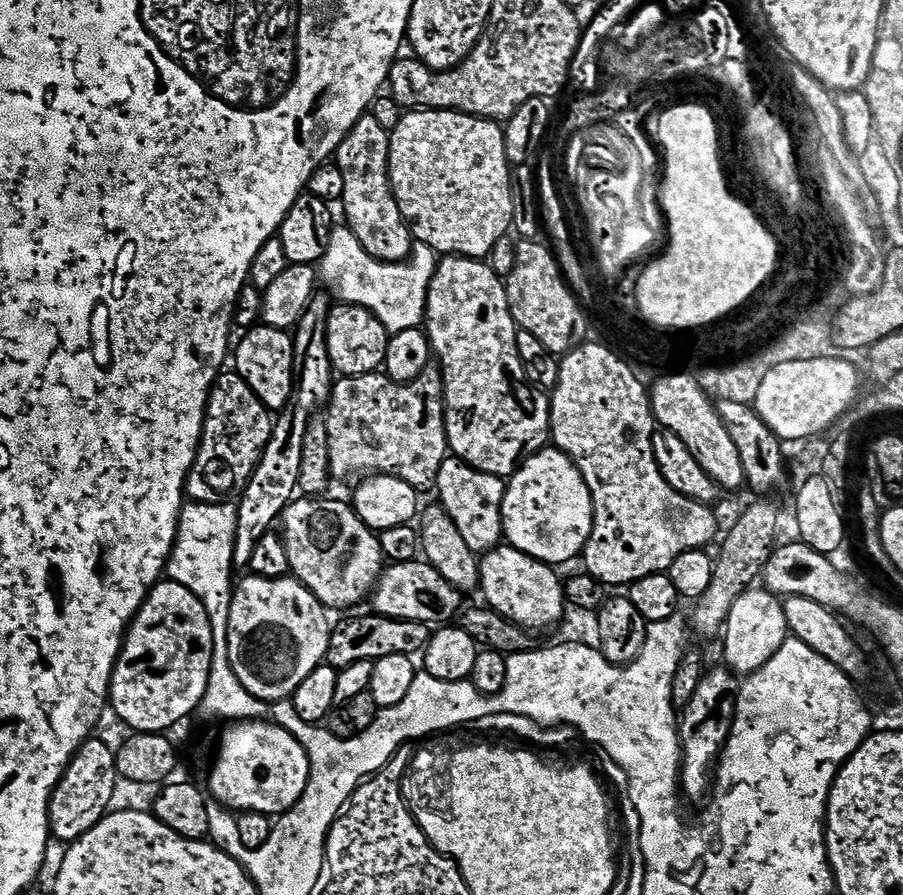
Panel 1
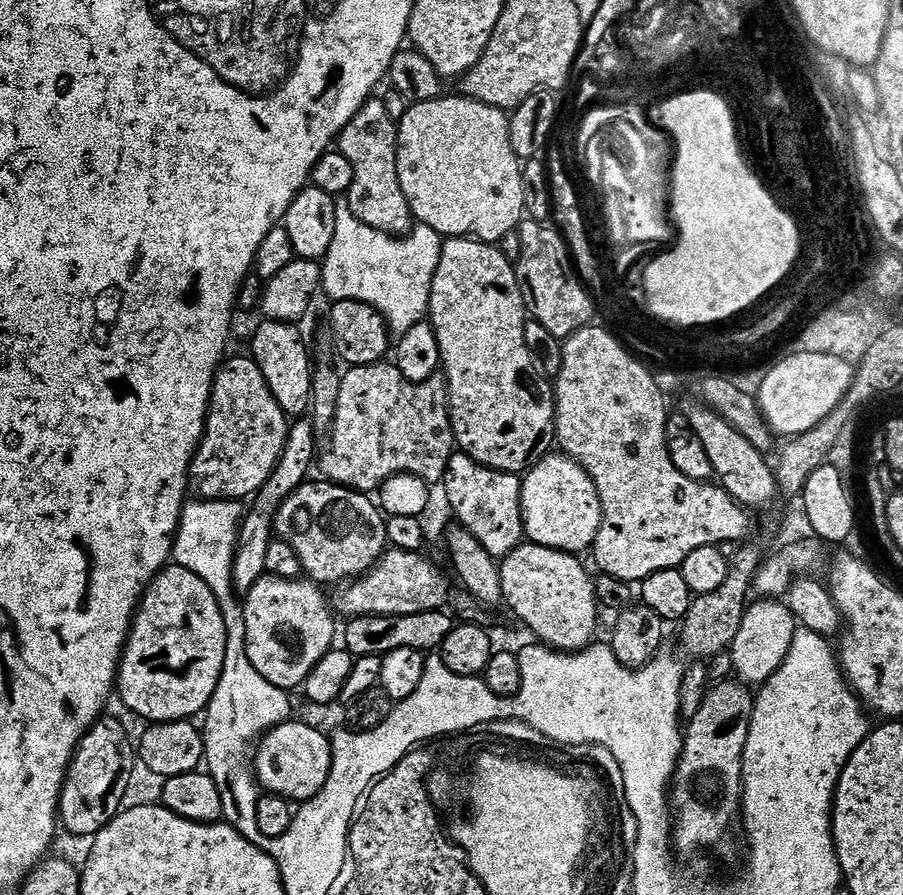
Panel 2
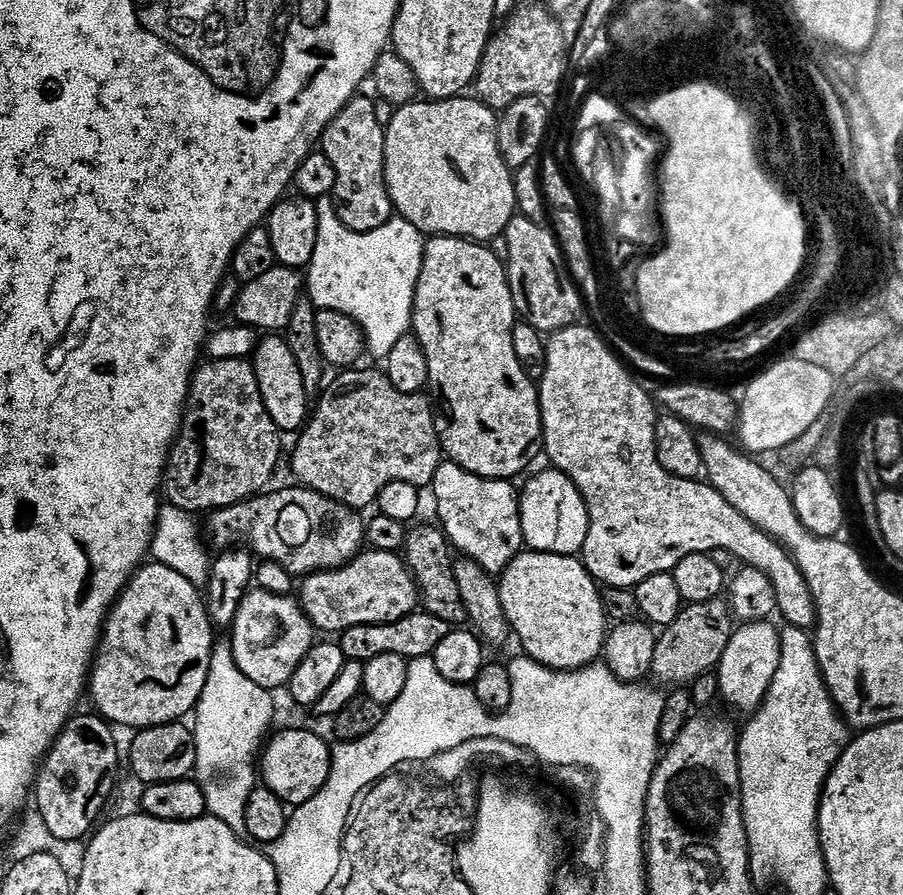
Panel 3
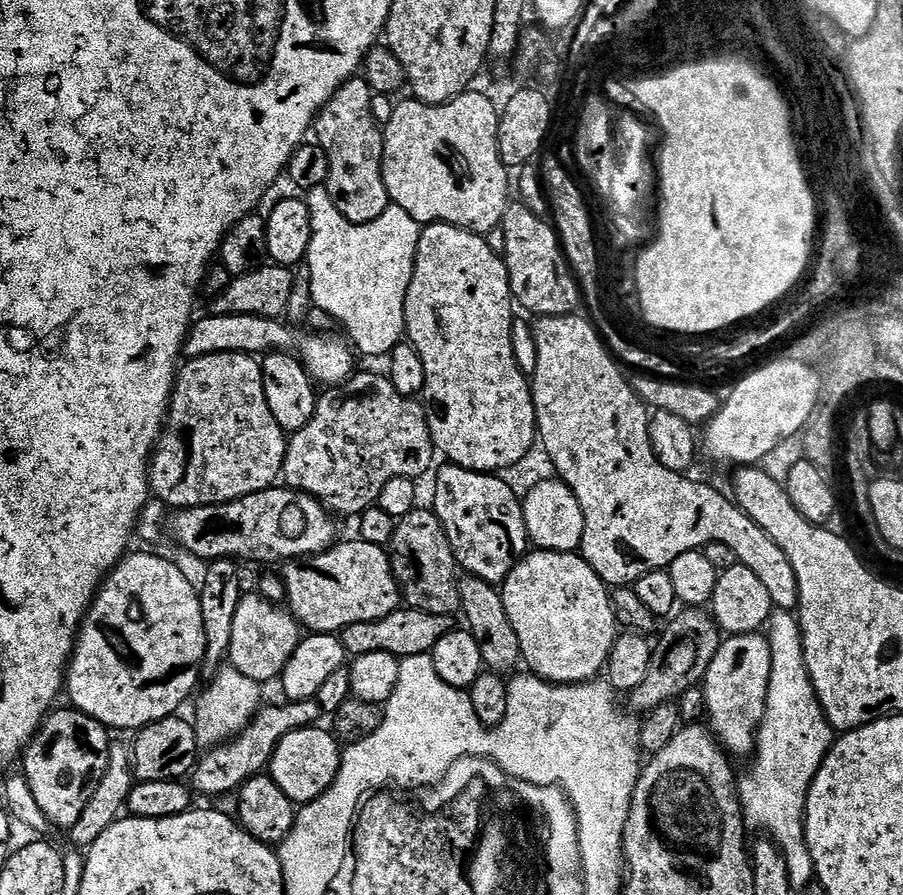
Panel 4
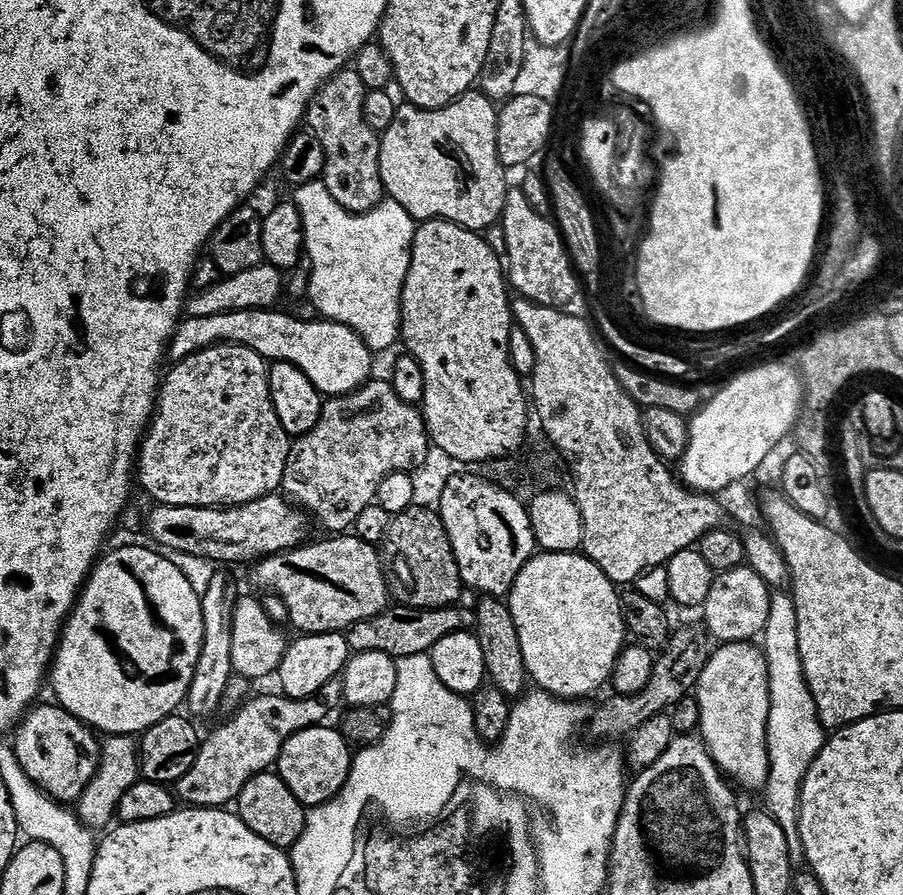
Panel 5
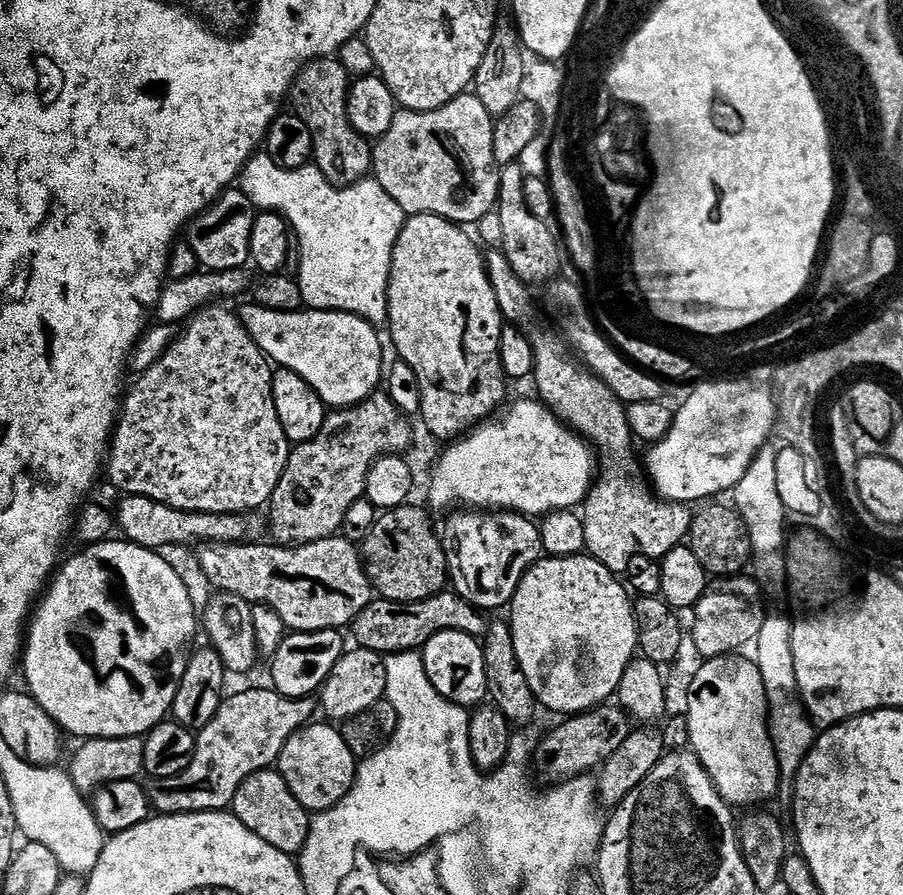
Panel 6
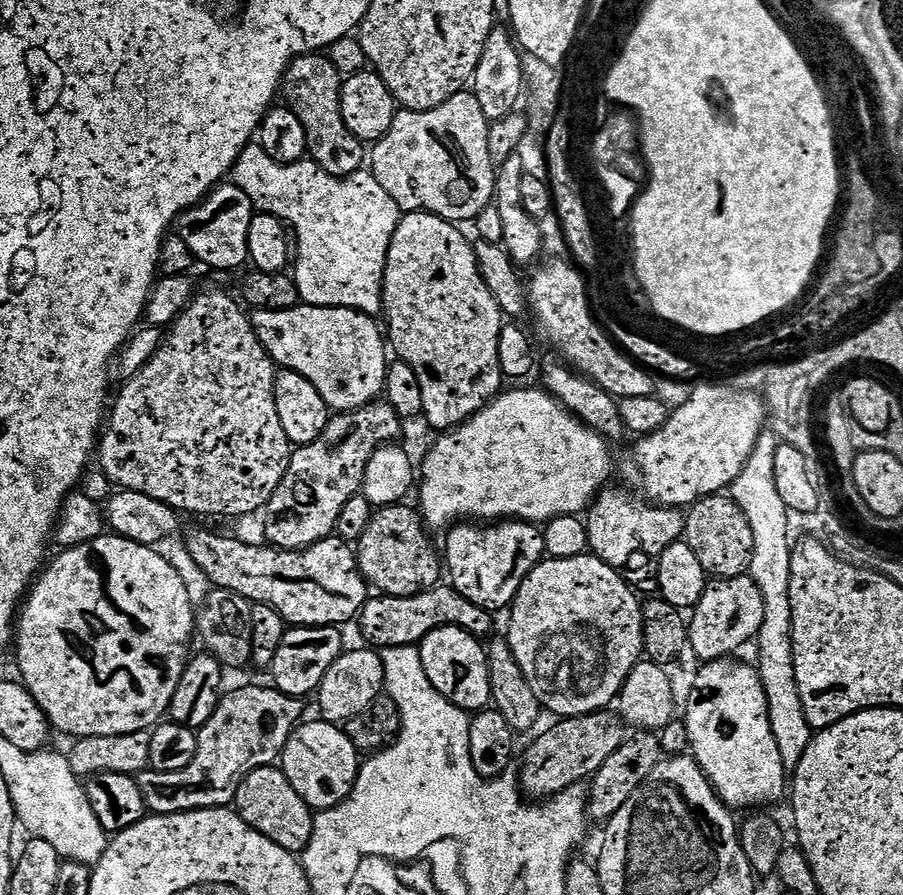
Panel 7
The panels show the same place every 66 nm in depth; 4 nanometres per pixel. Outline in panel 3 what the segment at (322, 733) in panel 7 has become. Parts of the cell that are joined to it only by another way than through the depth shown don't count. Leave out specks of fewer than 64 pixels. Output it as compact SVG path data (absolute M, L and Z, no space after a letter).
M292 728L289 732L278 732L267 741L262 752L263 783L279 800L283 800L285 805L305 804L307 800L314 798L314 794L318 794L318 790L322 790L330 774L332 754L329 745L324 745L322 737L315 736L312 732L303 732L300 728Z

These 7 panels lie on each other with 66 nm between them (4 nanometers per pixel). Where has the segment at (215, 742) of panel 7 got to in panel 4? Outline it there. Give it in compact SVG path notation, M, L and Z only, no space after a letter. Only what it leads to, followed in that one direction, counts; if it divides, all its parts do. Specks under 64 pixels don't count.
M315 699L311 700L293 700L291 702L283 702L284 704L272 704L261 707L256 713L255 718L248 723L246 730L242 730L232 740L226 744L220 744L217 748L209 748L197 759L195 768L190 773L190 784L197 793L200 792L204 796L224 796L227 792L235 793L242 785L247 782L251 776L261 775L271 765L272 755L278 746L278 742L282 742L282 738L286 738L286 734L290 734L299 728L311 728L317 723L316 720L320 716L320 708L316 705Z

